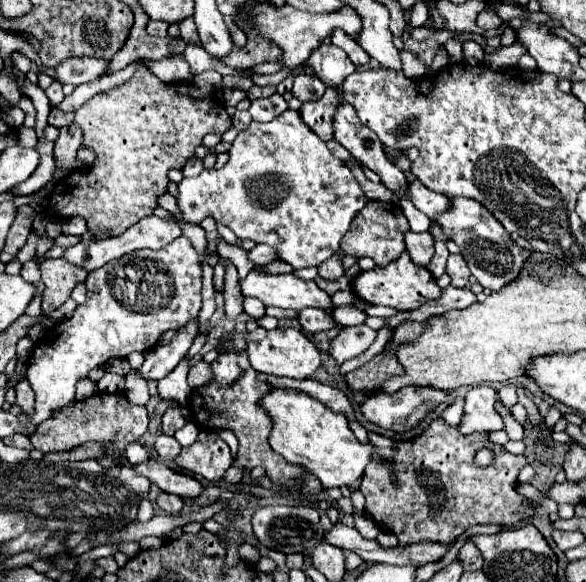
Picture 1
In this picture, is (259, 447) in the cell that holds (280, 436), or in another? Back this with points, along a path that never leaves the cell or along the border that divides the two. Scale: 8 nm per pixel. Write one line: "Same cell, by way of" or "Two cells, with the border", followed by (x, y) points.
Two cells, with the border (265, 414), (271, 420), (269, 444), (280, 457), (284, 458), (285, 462), (289, 463)

